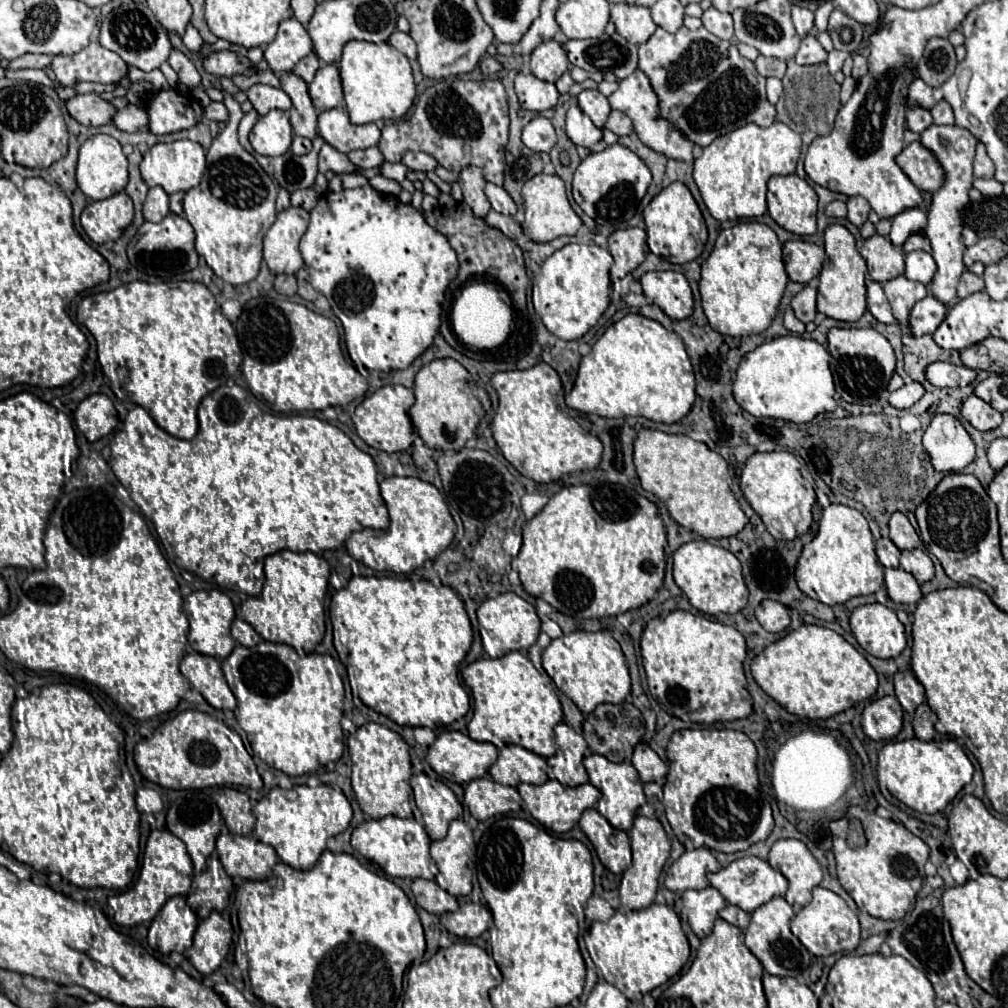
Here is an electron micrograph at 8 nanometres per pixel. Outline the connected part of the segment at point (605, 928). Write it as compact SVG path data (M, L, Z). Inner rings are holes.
M651 904L643 910L617 910L607 922L593 922L584 935L598 976L617 986L629 1000L641 1000L653 988L680 973L690 957L690 946L679 916L667 904Z

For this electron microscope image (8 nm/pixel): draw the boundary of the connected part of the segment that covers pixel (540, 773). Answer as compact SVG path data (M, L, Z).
M507 744L497 762L489 770L491 778L505 786L519 786L523 782L543 784L549 778L549 766L543 756L515 744Z

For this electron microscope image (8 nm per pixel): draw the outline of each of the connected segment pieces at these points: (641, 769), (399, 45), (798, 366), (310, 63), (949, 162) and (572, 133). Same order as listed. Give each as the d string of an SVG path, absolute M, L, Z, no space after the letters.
M639 742L635 746L633 766L639 772L641 782L663 782L667 776L667 764L645 742Z
M395 30L389 40L387 40L393 48L397 48L399 52L403 52L407 58L415 58L417 56L417 46L415 46L415 40L411 38L411 34L407 32L401 32L401 30Z
M779 336L747 352L733 380L733 396L751 416L783 418L795 424L811 422L821 412L833 412L835 386L829 368L831 354L815 340L801 336Z
M311 52L307 58L303 58L295 68L293 68L293 74L297 74L299 78L303 78L307 84L313 82L315 74L319 70L319 58L315 52Z
M931 124L929 128L925 128L921 132L921 144L941 164L943 176L945 176L943 186L937 192L933 192L929 214L927 214L927 228L925 228L925 234L931 240L931 248L933 248L931 256L937 262L937 274L931 282L931 294L935 298L939 298L943 304L953 306L953 302L957 300L955 286L965 270L965 264L963 264L965 244L961 238L963 208L969 204L969 188L973 182L973 156L975 156L977 142L975 142L975 138L971 138L969 130L963 130L955 124L949 124L949 126Z
M571 104L569 112L567 112L567 136L571 138L573 144L591 148L593 144L597 144L601 140L603 130L597 128L591 122L591 118L579 110L579 106Z

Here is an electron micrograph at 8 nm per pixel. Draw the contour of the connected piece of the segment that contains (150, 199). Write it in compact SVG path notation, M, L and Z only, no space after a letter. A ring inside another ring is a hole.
M161 186L149 188L147 200L143 204L143 216L147 222L161 222L169 214L169 196Z

